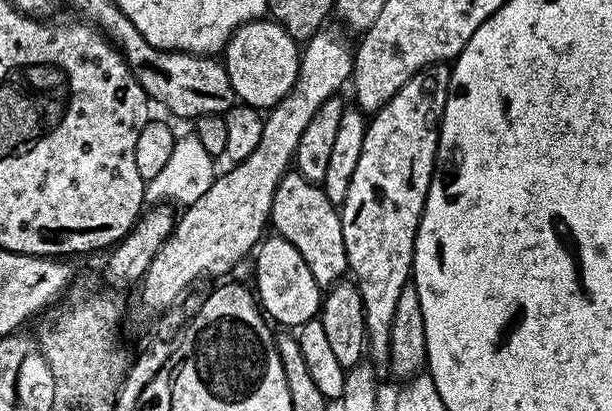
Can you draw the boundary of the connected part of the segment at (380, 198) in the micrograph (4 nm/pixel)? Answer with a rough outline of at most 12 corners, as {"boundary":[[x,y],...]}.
{"boundary":[[451,66],[365,132],[339,219],[372,363],[412,277]]}

